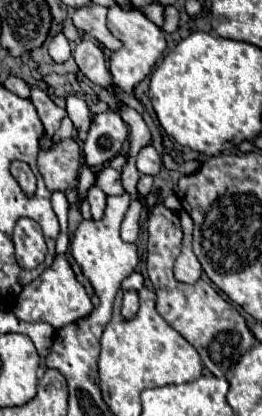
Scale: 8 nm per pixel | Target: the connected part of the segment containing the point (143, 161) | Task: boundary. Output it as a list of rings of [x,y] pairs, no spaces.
[[[146,146],[146,148],[140,150],[140,154],[136,158],[136,166],[138,166],[140,174],[156,176],[160,172],[160,168],[162,168],[162,158],[152,146]]]

